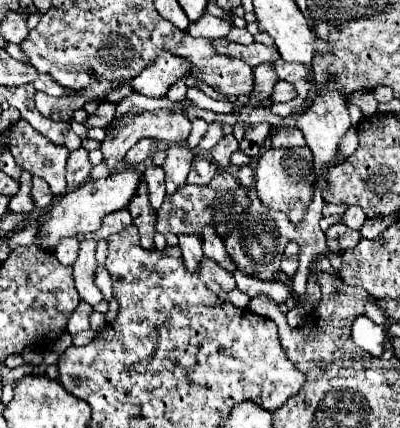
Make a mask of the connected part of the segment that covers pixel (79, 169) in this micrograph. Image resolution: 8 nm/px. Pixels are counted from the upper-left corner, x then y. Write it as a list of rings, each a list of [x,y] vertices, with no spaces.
[[[78,148],[70,152],[68,164],[66,164],[66,182],[68,186],[80,186],[82,182],[88,180],[92,170],[92,164],[88,160],[88,152],[84,148]]]

